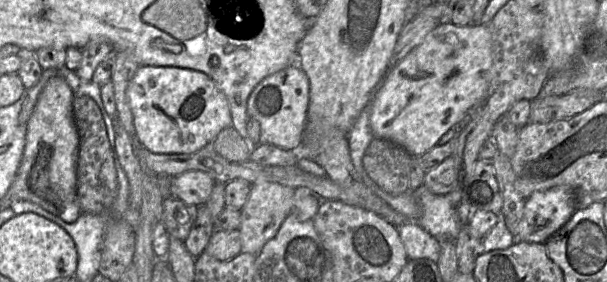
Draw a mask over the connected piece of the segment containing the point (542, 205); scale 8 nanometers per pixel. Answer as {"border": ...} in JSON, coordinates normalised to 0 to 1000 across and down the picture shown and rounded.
{"border":[[[937,660],[880,681],[867,706],[847,858],[898,865],[949,745],[947,691]]]}

